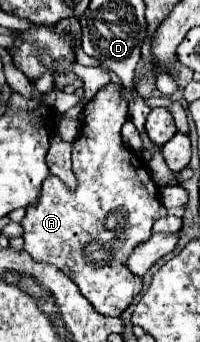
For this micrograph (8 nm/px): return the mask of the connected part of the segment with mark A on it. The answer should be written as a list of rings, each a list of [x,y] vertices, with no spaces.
[[[108,83],[84,107],[84,127],[72,147],[72,171],[78,183],[76,189],[70,191],[56,175],[46,177],[42,181],[40,201],[28,207],[26,217],[20,221],[24,229],[24,251],[38,263],[50,263],[60,271],[66,269],[64,275],[68,275],[80,287],[82,295],[94,305],[94,309],[106,317],[120,317],[140,293],[142,277],[132,275],[128,267],[124,267],[124,259],[128,259],[134,247],[150,239],[154,221],[166,215],[166,207],[160,201],[160,189],[146,171],[144,161],[122,143],[120,129],[128,119],[128,101],[120,95],[120,91],[120,85]]]

